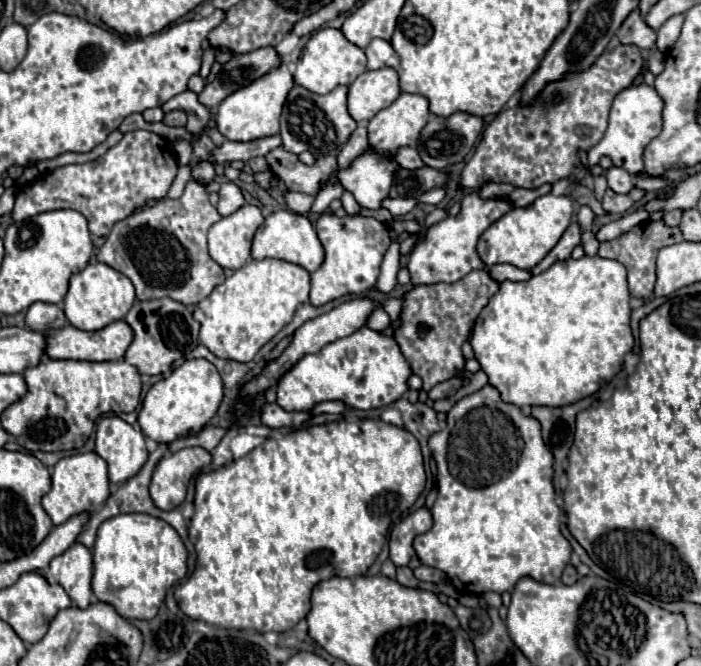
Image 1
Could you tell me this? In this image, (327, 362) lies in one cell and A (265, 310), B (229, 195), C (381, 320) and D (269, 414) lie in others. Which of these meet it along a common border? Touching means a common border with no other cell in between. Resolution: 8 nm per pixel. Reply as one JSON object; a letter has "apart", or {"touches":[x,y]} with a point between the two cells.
{"A":"apart","B":"apart","C":{"touches":[373,329]},"D":{"touches":[290,411]}}

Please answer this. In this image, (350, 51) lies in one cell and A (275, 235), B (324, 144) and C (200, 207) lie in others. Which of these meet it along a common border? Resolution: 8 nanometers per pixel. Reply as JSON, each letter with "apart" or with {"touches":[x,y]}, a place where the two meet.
{"A":"apart","B":{"touches":[319,93]},"C":"apart"}

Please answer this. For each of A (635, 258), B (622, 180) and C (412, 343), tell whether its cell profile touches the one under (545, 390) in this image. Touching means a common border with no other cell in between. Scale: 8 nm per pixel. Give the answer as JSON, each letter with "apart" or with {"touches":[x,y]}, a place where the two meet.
{"A":{"touches":[625,269]},"B":"apart","C":{"touches":[481,310]}}

